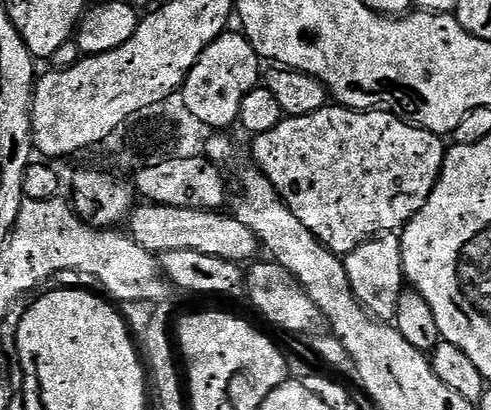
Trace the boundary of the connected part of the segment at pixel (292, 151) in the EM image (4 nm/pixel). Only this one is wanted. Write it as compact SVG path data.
M327 106L316 110L316 114L283 118L276 130L253 137L253 163L315 238L329 252L345 258L365 240L405 228L420 206L428 202L446 157L447 145L442 140L439 133L409 124L391 112L356 112L353 108Z

